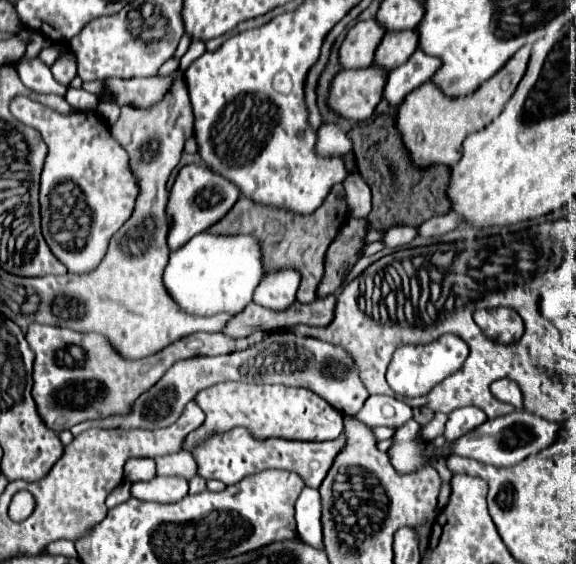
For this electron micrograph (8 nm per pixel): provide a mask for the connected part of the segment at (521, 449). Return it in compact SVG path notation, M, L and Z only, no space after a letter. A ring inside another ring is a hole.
M516 407L516 411L512 411L510 415L502 415L498 419L488 419L474 431L470 431L464 437L460 437L458 441L454 441L452 455L470 457L480 463L494 465L494 467L512 467L512 465L520 463L522 459L526 459L528 455L534 455L534 453L550 447L550 443L556 441L558 431L560 431L558 423L546 421L538 415L530 415L524 407Z

